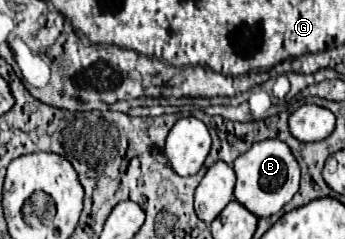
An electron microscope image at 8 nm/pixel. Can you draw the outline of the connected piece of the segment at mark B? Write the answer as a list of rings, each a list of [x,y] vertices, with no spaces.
[[[264,140],[252,144],[248,152],[236,158],[234,170],[238,176],[234,198],[256,218],[268,218],[280,212],[300,188],[300,166],[282,140]]]

